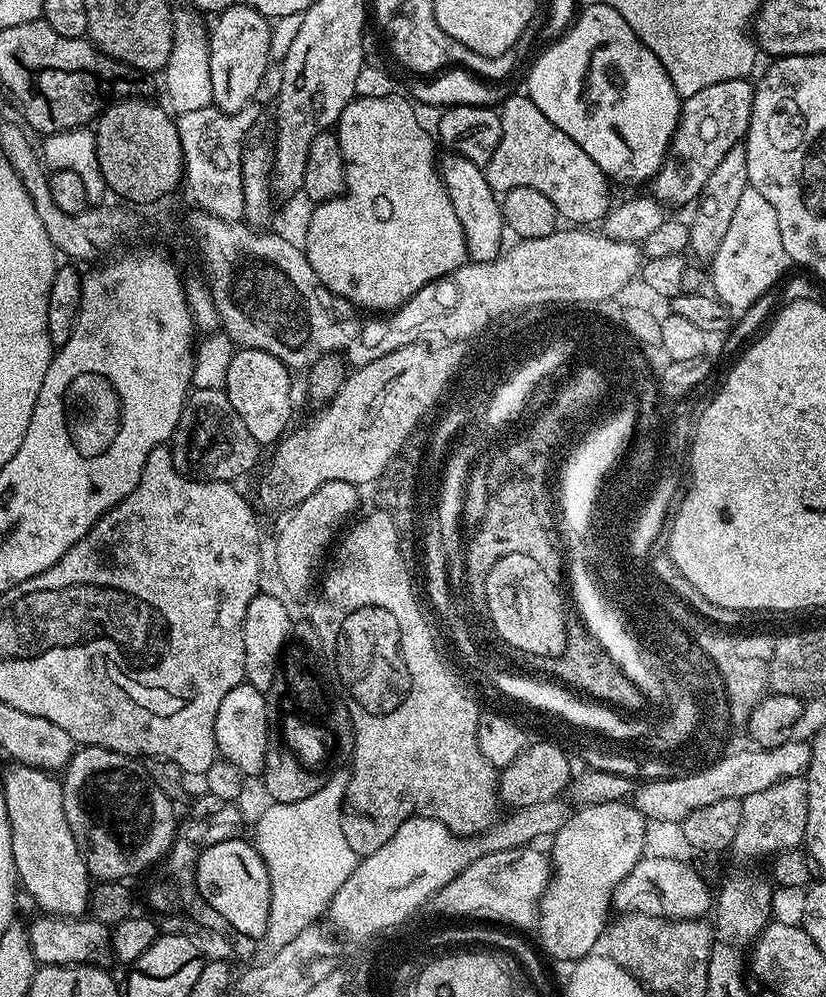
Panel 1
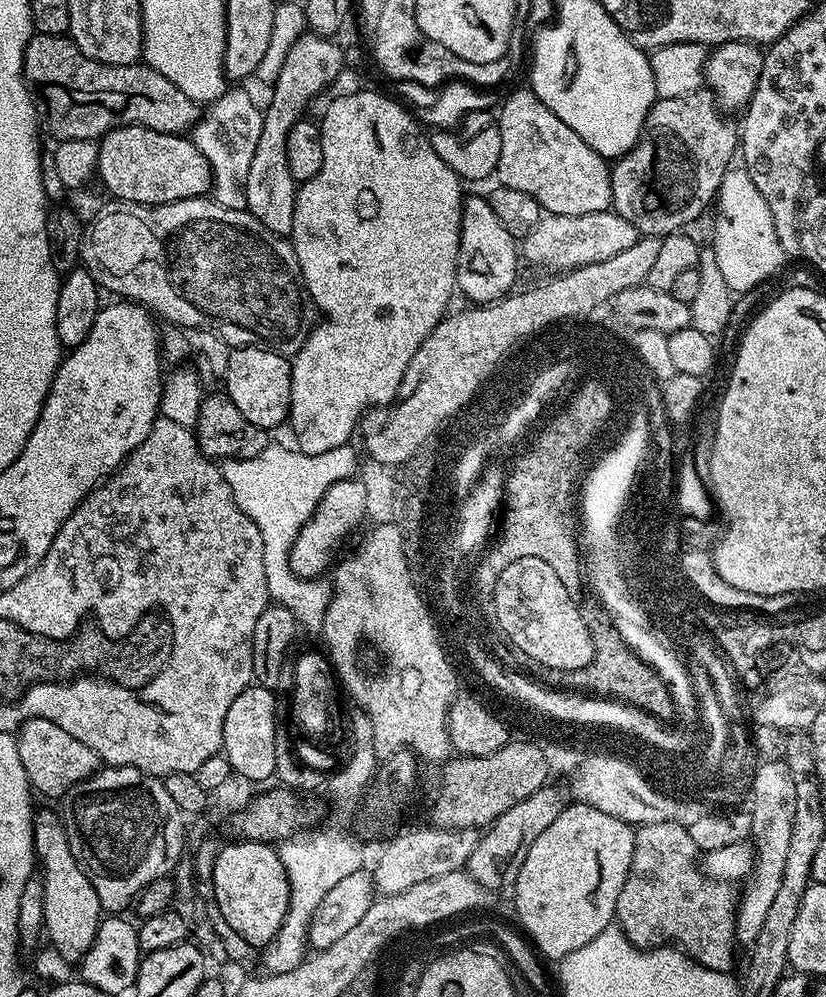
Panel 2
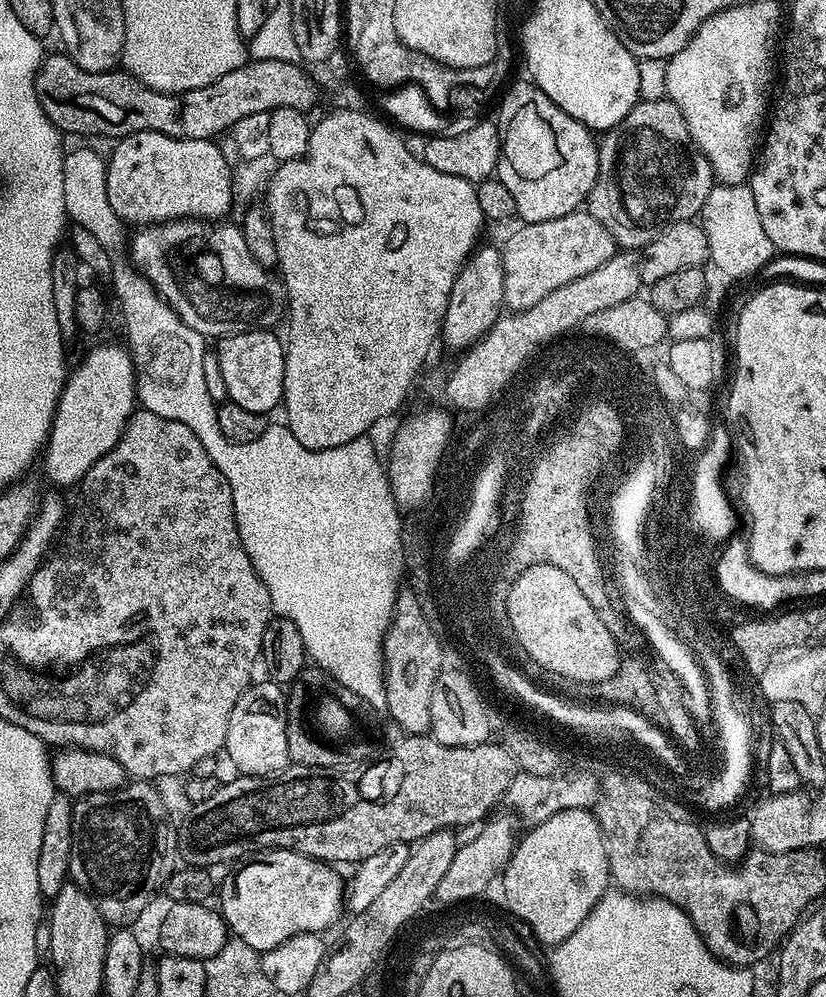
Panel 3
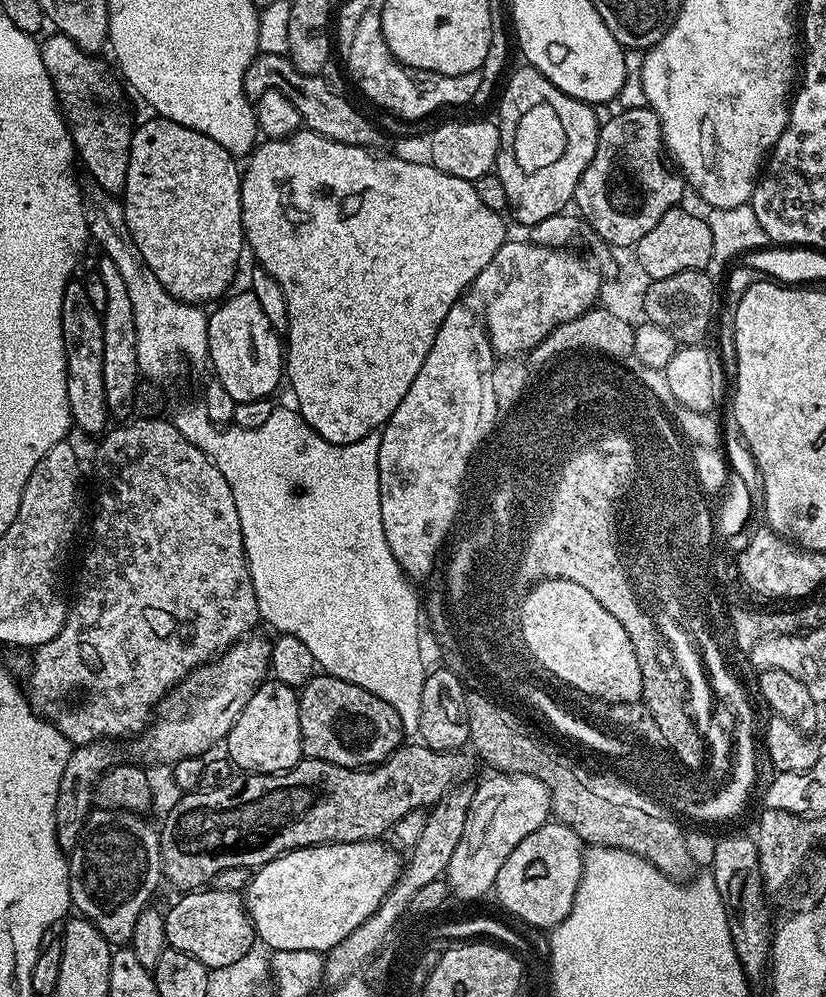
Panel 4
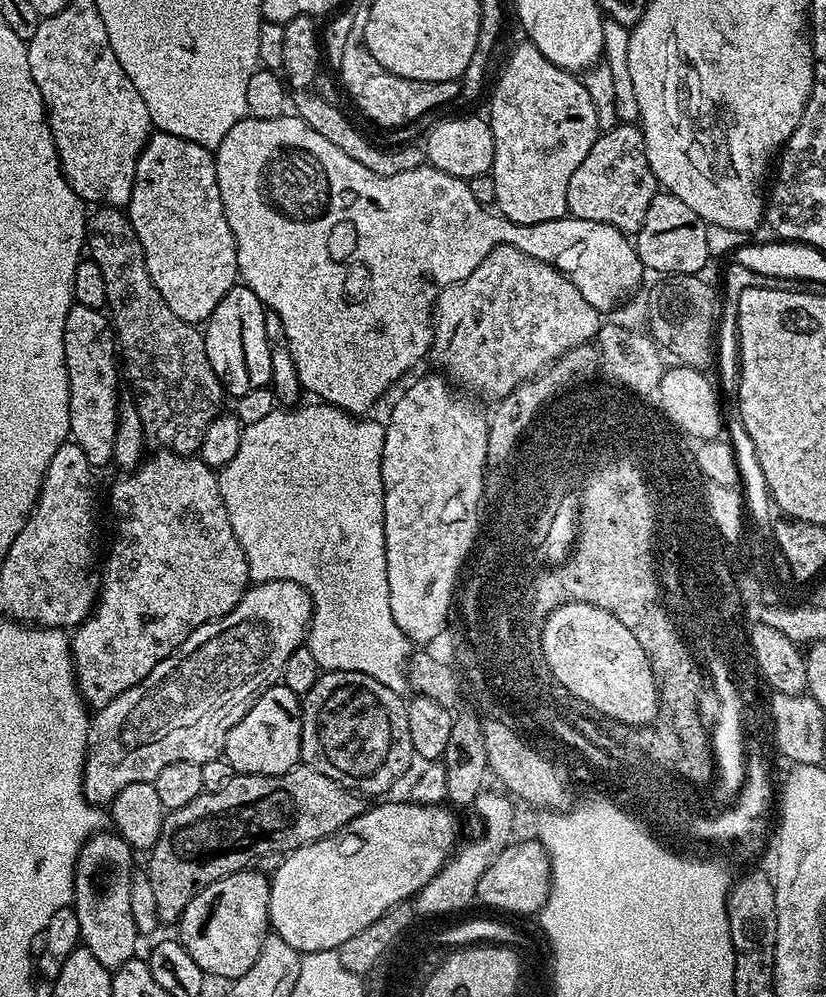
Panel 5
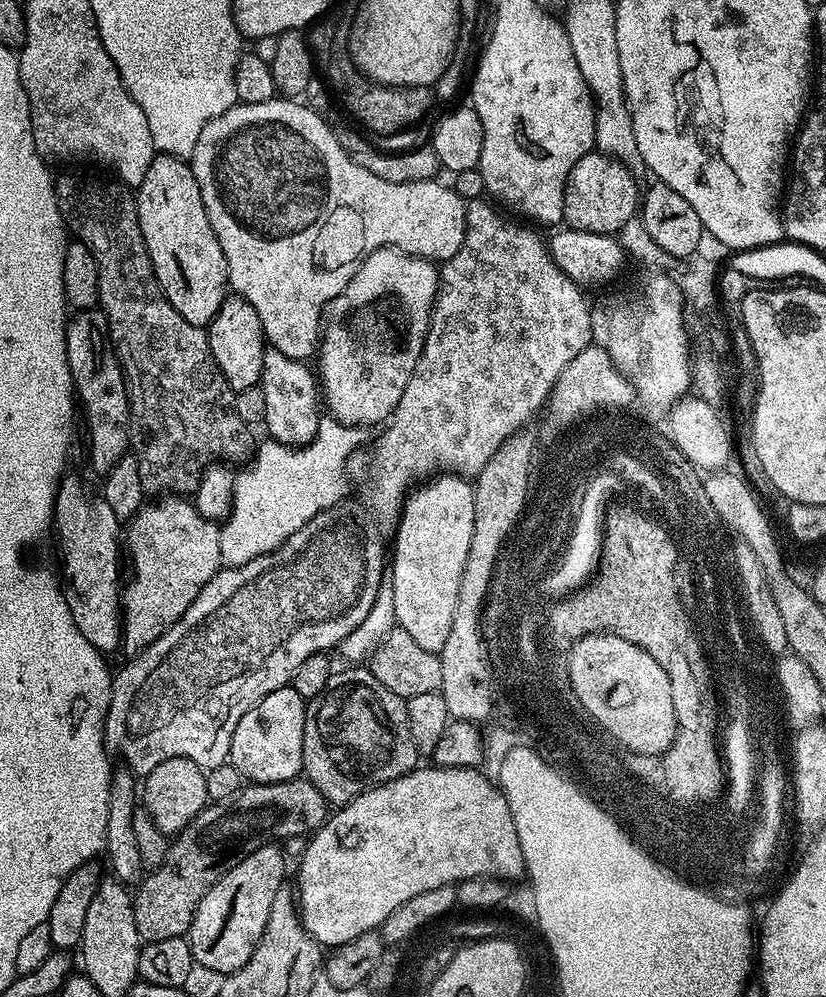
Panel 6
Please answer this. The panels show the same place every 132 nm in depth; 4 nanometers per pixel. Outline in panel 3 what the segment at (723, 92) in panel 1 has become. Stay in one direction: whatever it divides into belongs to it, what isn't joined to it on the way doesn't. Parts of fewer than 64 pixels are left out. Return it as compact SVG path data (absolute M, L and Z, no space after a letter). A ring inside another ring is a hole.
M637 100L622 123L599 137L598 147L598 178L588 195L586 210L610 230L621 249L643 250L668 225L699 217L714 186L712 167L707 158L694 151L686 118L672 100Z

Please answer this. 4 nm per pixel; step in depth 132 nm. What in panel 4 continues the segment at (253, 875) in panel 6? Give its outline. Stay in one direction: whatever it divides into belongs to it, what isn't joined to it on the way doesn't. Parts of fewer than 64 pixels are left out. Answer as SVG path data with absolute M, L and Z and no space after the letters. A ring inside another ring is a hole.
M214 887L183 893L179 902L164 912L164 925L168 947L198 958L198 962L202 962L209 970L230 966L232 962L237 962L238 958L245 954L252 942L257 939L256 932L252 929L252 921L248 918L245 901L237 893L224 893Z

